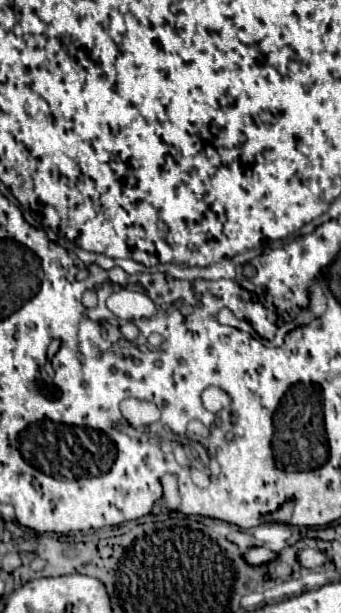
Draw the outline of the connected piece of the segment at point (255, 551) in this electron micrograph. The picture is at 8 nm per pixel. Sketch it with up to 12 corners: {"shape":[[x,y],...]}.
{"shape":[[251,548],[245,560],[261,566],[275,560],[277,554],[267,548]]}

